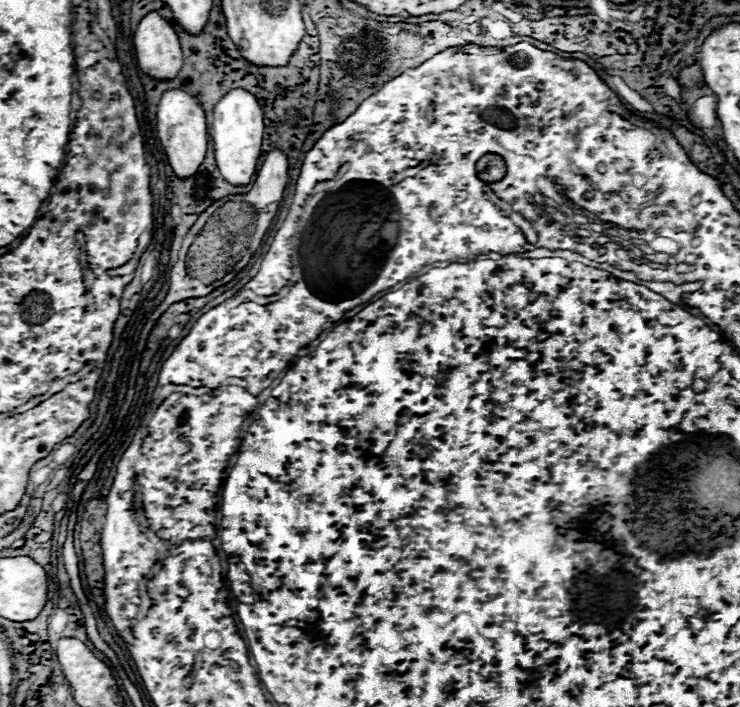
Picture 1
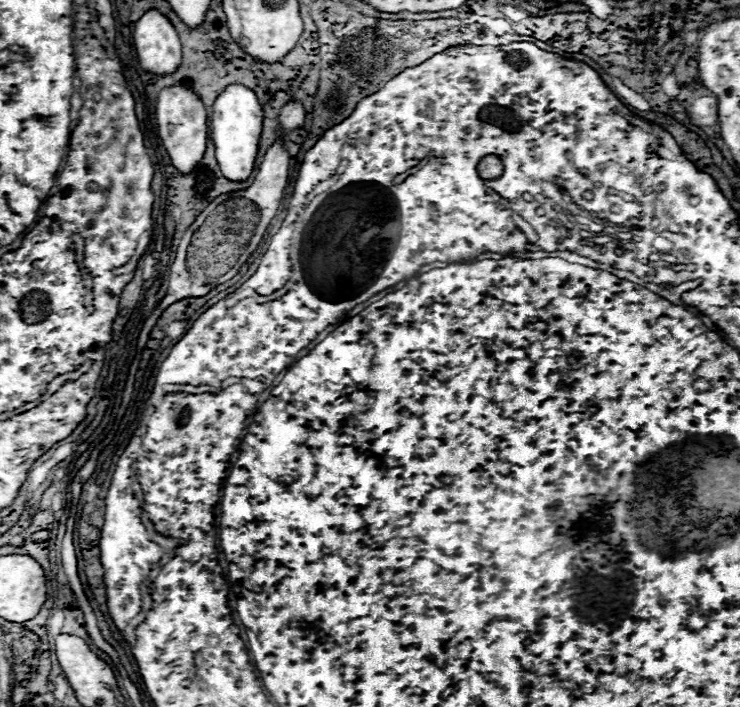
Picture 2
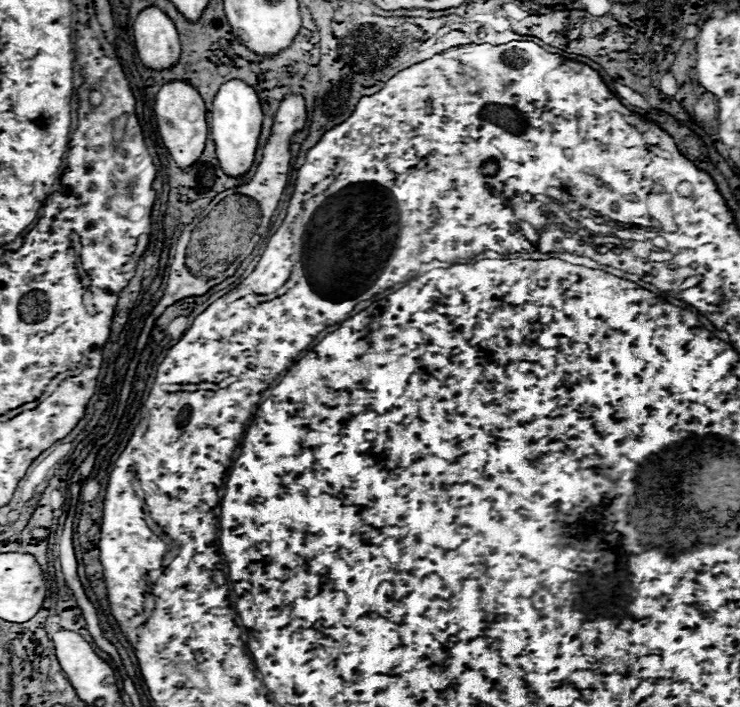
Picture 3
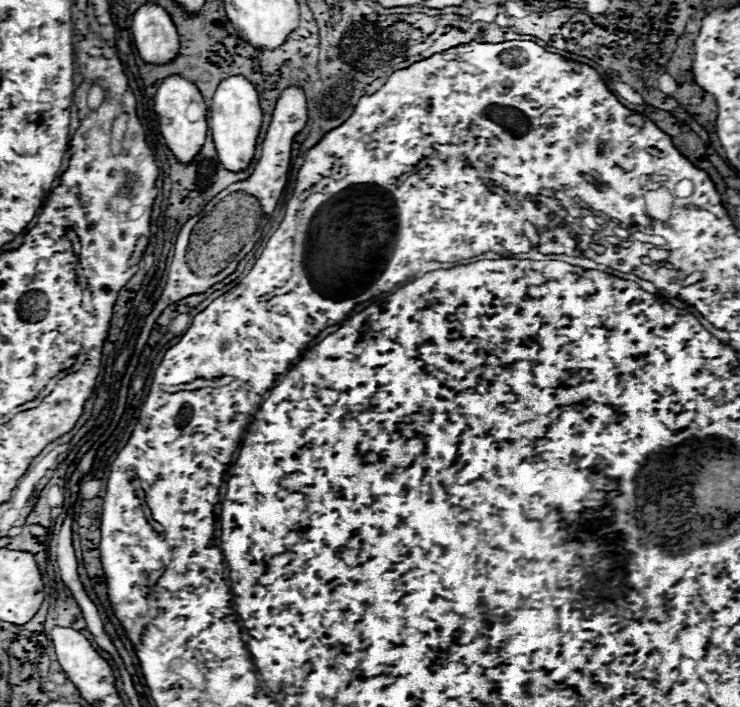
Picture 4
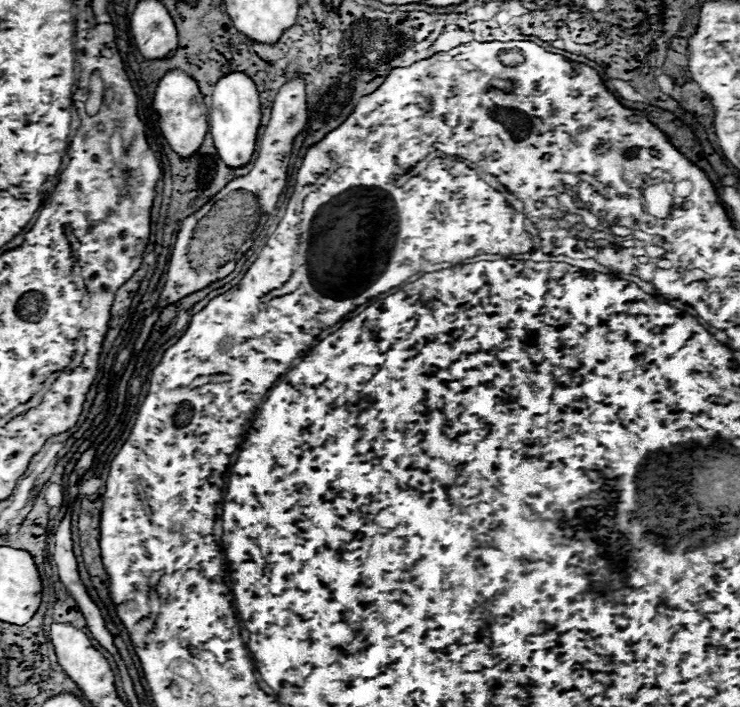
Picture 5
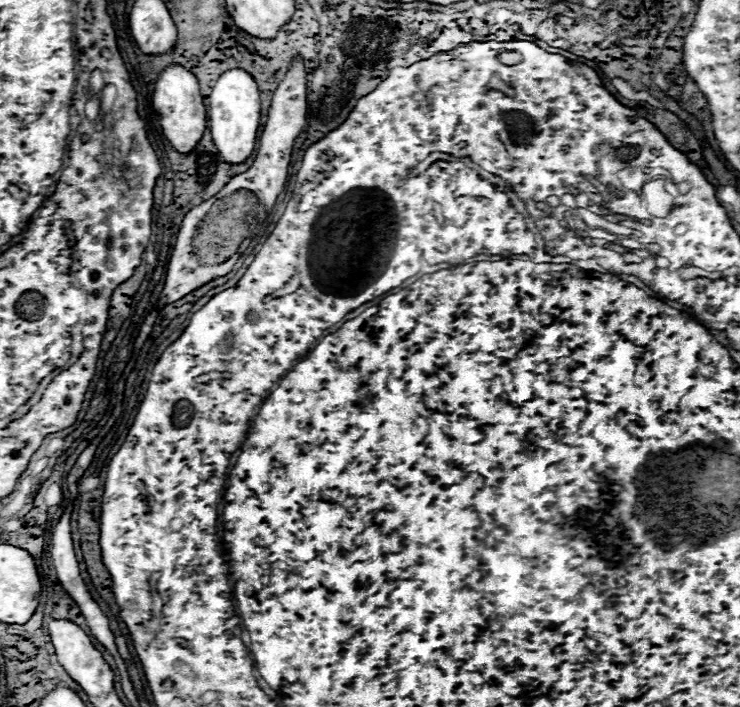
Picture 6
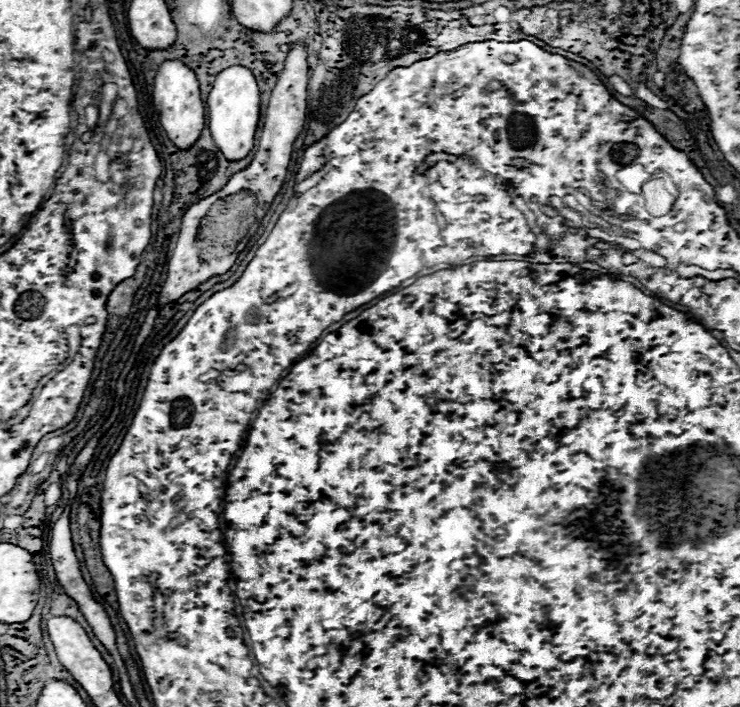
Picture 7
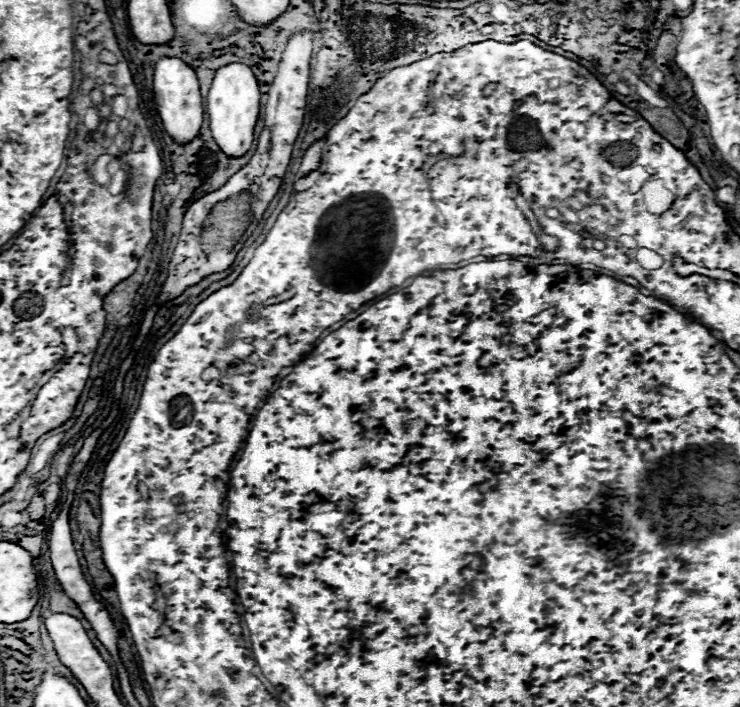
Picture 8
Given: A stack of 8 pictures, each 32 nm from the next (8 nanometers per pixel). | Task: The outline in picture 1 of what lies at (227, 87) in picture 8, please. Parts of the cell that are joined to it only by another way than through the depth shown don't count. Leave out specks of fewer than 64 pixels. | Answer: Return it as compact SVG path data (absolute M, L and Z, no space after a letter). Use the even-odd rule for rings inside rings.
M232 88L214 104L212 118L210 136L216 148L216 164L220 168L220 174L230 184L248 184L258 166L264 132L264 112L256 96L244 88Z

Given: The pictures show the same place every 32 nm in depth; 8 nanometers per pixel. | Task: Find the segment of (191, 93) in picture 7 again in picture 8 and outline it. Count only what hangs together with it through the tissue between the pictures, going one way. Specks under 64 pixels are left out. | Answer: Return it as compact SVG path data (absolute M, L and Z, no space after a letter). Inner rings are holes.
M162 56L154 68L154 102L156 102L158 114L162 118L166 132L176 142L186 144L188 140L192 140L196 136L196 132L200 130L200 124L202 124L204 106L202 106L198 78L196 78L196 72L192 66L188 66L180 58Z

